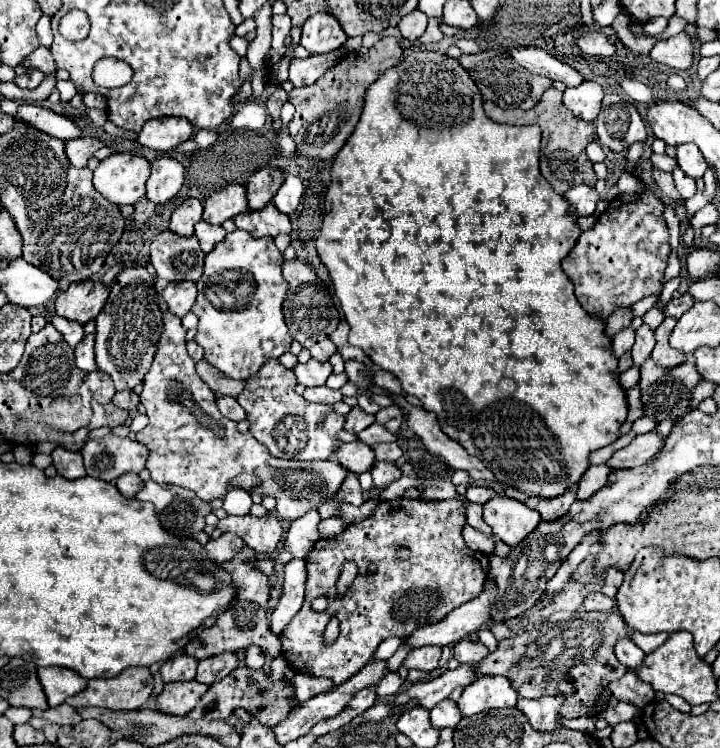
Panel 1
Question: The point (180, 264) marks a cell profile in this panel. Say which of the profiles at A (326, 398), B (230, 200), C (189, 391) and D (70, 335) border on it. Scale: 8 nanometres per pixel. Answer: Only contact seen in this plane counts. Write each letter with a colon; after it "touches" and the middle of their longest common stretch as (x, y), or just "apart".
A: apart
B: apart
C: apart
D: apart

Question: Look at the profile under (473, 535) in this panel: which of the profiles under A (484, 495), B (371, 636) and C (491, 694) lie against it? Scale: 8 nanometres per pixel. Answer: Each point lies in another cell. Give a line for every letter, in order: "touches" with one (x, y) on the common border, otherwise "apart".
A: apart
B: touches (470, 547)
C: apart

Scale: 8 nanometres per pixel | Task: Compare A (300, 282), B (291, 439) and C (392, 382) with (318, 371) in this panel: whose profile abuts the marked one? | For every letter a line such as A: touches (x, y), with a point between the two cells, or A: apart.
A: touches (319, 360)
B: touches (294, 375)
C: apart

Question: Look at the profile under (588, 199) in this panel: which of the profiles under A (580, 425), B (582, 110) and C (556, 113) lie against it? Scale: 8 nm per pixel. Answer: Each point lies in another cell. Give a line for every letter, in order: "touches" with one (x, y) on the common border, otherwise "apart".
A: touches (571, 205)
B: apart
C: touches (578, 184)

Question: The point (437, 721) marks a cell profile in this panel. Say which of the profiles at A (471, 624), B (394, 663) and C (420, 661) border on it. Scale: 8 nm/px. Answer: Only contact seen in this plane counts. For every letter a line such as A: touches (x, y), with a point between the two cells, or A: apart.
A: apart
B: apart
C: apart

